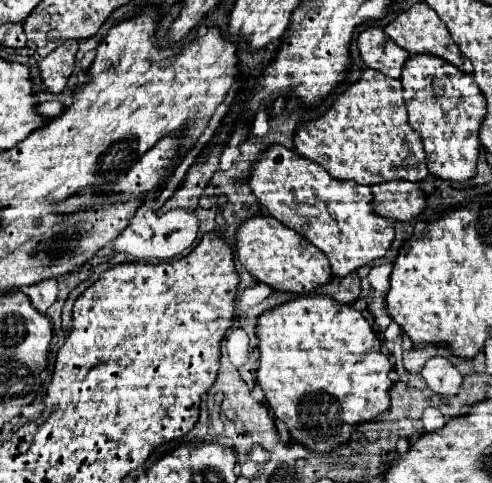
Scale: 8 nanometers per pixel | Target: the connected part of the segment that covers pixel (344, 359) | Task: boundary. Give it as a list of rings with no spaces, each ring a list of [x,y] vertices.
[[[301,296],[261,314],[257,338],[261,352],[257,382],[275,416],[287,424],[289,434],[305,448],[319,454],[331,452],[345,442],[345,438],[339,438],[339,428],[343,424],[357,426],[361,422],[371,422],[391,408],[391,362],[381,352],[381,342],[371,324],[353,306],[339,304],[329,296]]]

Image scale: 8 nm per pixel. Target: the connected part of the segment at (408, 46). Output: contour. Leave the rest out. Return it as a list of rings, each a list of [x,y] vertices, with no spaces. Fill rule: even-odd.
[[[413,4],[407,12],[399,12],[395,16],[395,20],[385,26],[385,34],[401,48],[405,48],[409,54],[431,54],[431,56],[439,56],[443,60],[447,60],[449,64],[457,66],[459,70],[465,70],[467,74],[473,72],[473,64],[461,54],[461,50],[457,48],[457,44],[451,40],[449,30],[443,26],[443,22],[439,20],[439,16],[425,4]]]

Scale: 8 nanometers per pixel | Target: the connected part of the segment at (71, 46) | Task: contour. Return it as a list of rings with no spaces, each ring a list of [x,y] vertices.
[[[63,42],[55,52],[39,60],[41,78],[47,86],[47,92],[61,94],[67,86],[69,76],[75,70],[75,54],[77,54],[77,42]]]

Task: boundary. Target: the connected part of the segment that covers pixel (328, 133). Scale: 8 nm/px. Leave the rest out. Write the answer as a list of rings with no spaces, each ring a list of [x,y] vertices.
[[[371,68],[361,74],[359,82],[337,96],[327,114],[299,126],[295,148],[299,156],[321,164],[331,178],[365,186],[391,180],[421,182],[429,174],[421,134],[407,120],[401,82]]]

